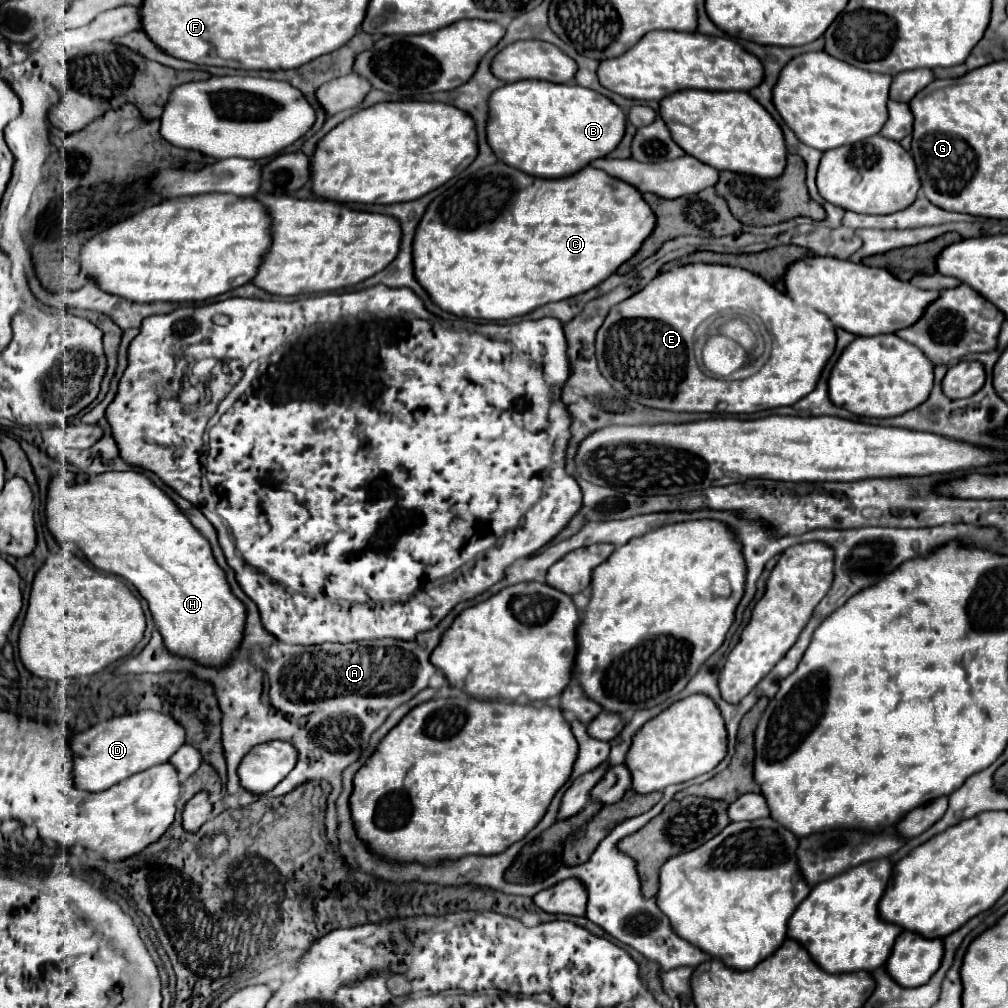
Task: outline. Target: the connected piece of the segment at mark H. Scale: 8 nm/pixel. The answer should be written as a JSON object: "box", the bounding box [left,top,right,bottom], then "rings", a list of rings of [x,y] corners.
{"box":[46,470,244,666],"rings":[[[132,470],[104,472],[84,484],[64,486],[56,474],[48,484],[46,526],[60,544],[74,542],[92,566],[122,576],[134,584],[140,596],[148,602],[154,622],[172,652],[196,656],[198,662],[208,666],[224,664],[226,656],[232,656],[240,642],[240,628],[244,628],[244,604],[230,592],[224,570],[216,564],[208,540],[178,510],[174,500],[154,486],[150,478]]]}

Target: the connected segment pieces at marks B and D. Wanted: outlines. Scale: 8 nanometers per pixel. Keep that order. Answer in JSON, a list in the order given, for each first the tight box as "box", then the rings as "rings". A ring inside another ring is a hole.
[{"box":[486,80,626,178],"rings":[[[522,80],[506,84],[490,96],[490,118],[486,132],[488,144],[500,162],[538,178],[566,178],[588,166],[592,160],[608,156],[620,144],[626,132],[626,114],[606,96],[578,84]]]},{"box":[70,710,186,792],"rings":[[[140,710],[134,714],[104,720],[86,732],[72,736],[70,746],[74,752],[74,782],[80,790],[100,792],[128,776],[142,772],[150,766],[164,764],[186,742],[186,730],[170,714],[156,710]]]}]

